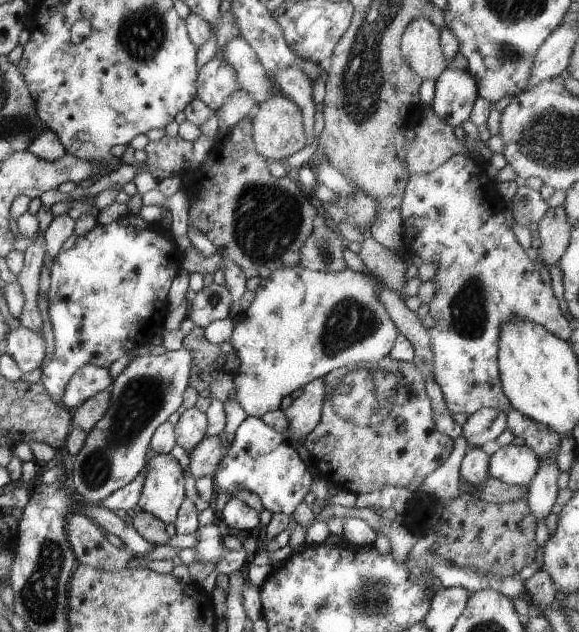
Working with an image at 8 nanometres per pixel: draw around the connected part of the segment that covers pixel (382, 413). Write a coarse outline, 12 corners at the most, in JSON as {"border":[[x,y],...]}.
{"border":[[414,362],[338,368],[304,438],[357,496],[415,493],[449,458]]}

